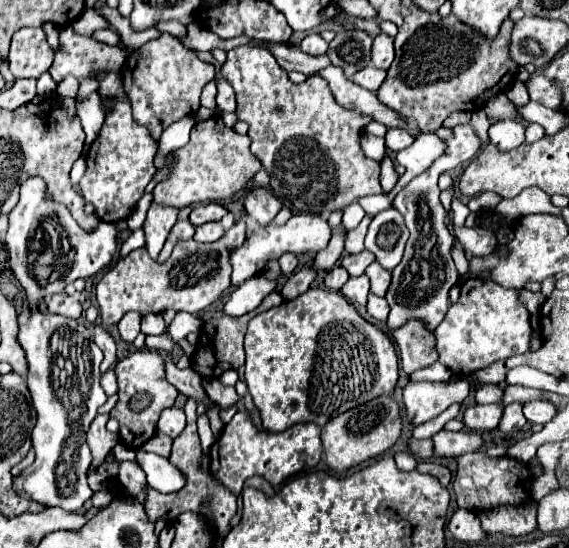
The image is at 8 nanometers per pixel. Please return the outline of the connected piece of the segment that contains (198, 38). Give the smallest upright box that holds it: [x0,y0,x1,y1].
[180,22,250,52]

